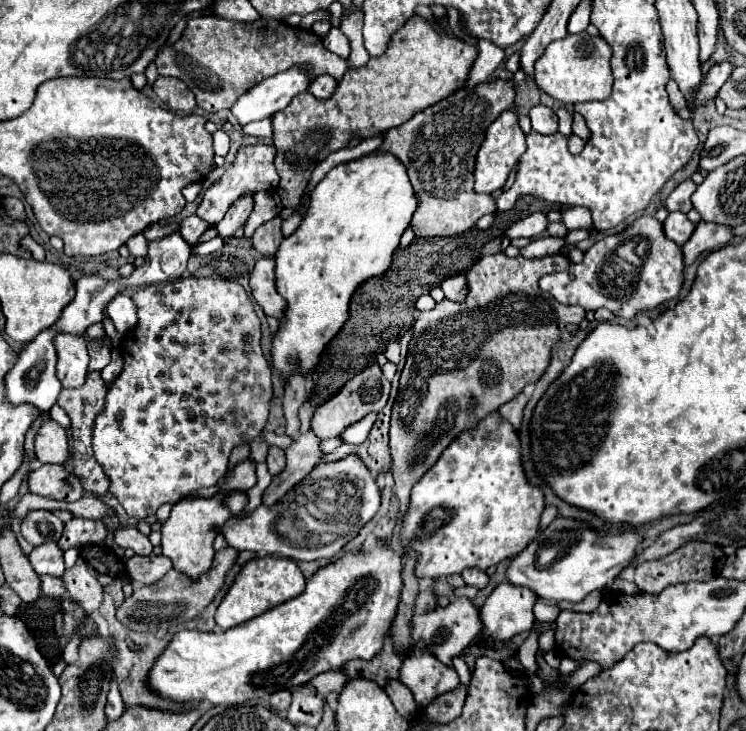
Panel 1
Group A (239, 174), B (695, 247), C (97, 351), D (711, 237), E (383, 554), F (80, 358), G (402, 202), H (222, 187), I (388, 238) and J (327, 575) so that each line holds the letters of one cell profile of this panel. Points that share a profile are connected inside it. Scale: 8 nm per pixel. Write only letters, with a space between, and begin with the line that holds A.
A H
B D
C
E J
F
G I

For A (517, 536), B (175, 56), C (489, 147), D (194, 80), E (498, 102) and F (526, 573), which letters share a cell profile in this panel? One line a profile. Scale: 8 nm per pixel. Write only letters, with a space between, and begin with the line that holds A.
A
B D
C
E
F

